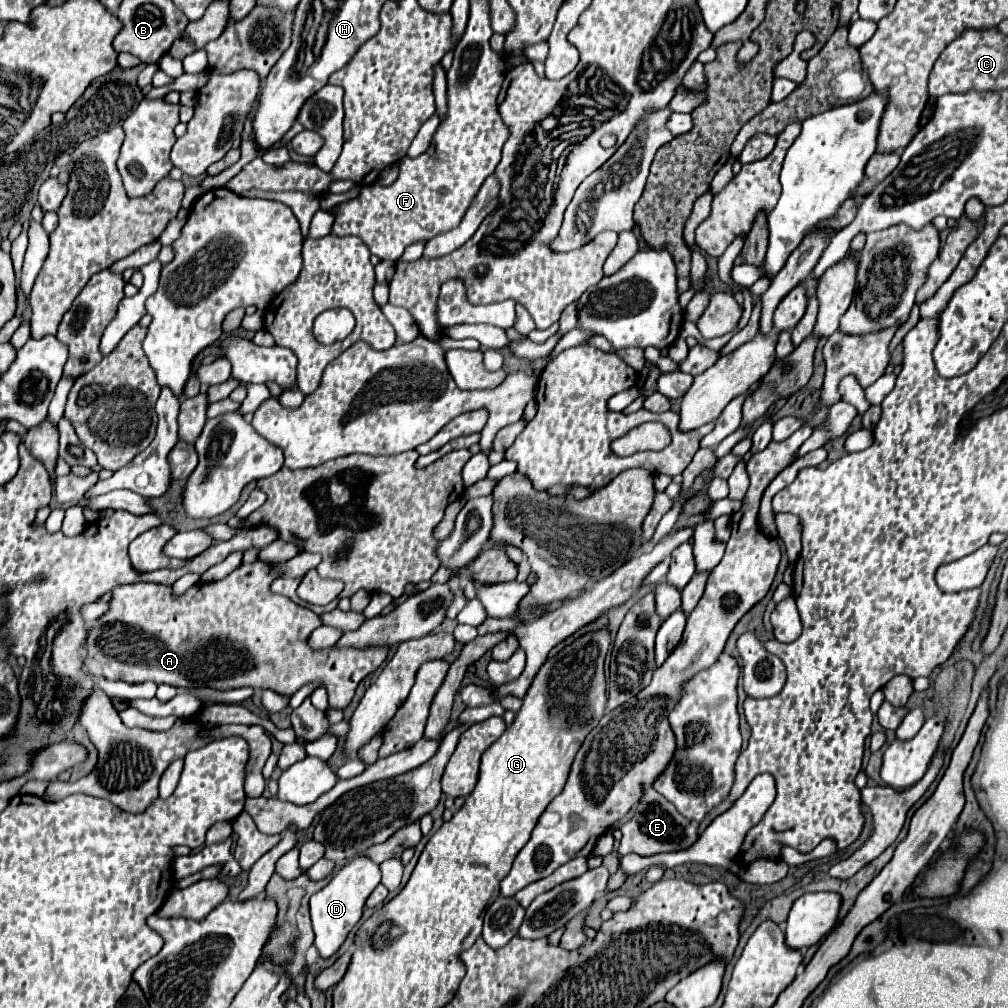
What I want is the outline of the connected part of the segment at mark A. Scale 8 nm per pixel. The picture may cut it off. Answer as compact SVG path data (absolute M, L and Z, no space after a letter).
M261 560L253 562L253 564L241 564L239 568L235 568L227 578L219 580L219 582L211 582L211 584L195 584L191 586L183 596L175 598L171 594L171 586L163 586L163 584L153 584L153 582L135 582L135 584L119 584L117 588L113 588L111 592L111 600L109 600L109 610L99 618L101 626L93 626L87 632L85 638L85 650L87 650L87 658L95 658L97 662L101 662L101 672L107 680L123 680L123 682L157 682L157 684L171 684L171 686L183 686L183 688L199 688L199 686L209 686L209 688L217 688L217 690L231 690L231 688L241 688L241 686L251 686L251 688L271 688L275 692L281 694L293 694L297 692L301 686L305 686L307 682L321 682L329 694L328 709L345 709L345 706L351 702L357 684L367 676L373 674L381 662L387 656L387 648L363 648L363 650L353 650L353 648L345 648L345 650L337 650L337 648L325 648L325 650L311 650L307 646L307 638L309 634L321 626L321 620L315 612L311 612L305 606L295 604L293 600L289 600L287 596L281 594L273 594L269 590L269 584L275 580L273 574L269 574L269 566L263 564Z

